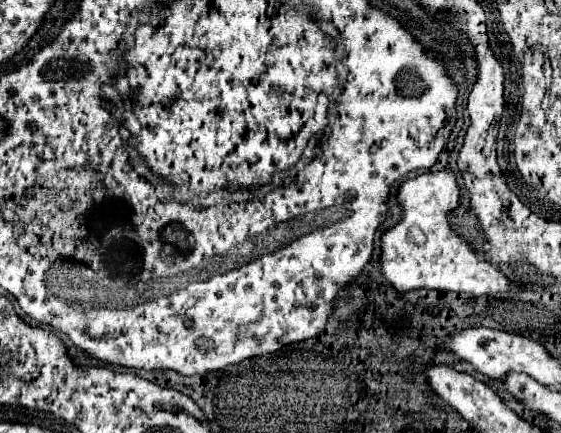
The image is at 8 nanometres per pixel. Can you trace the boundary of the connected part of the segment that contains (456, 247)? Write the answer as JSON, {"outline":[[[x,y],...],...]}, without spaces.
{"outline":[[[449,171],[425,173],[401,185],[399,203],[403,207],[403,219],[381,237],[381,271],[397,291],[405,293],[425,287],[469,293],[473,297],[521,291],[523,283],[509,281],[499,267],[493,267],[453,229],[449,213],[459,207],[459,201],[461,189]]]}

